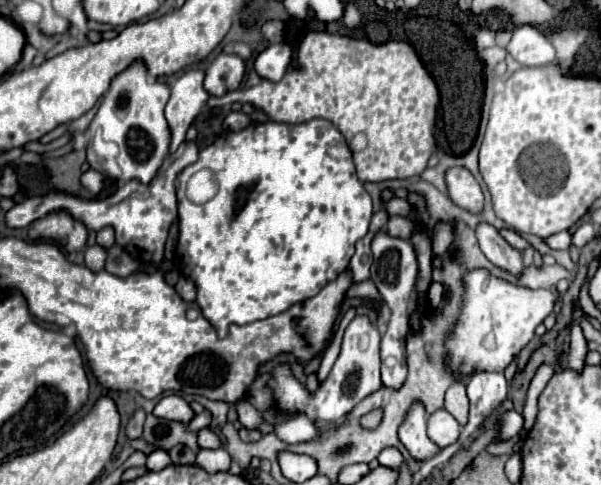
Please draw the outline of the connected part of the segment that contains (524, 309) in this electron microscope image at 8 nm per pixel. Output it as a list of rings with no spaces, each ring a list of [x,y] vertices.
[[[474,269],[466,275],[466,297],[460,321],[448,341],[448,361],[454,373],[466,363],[472,371],[504,371],[518,351],[534,337],[536,325],[552,313],[558,293],[550,289],[522,289],[492,277],[484,269]]]

